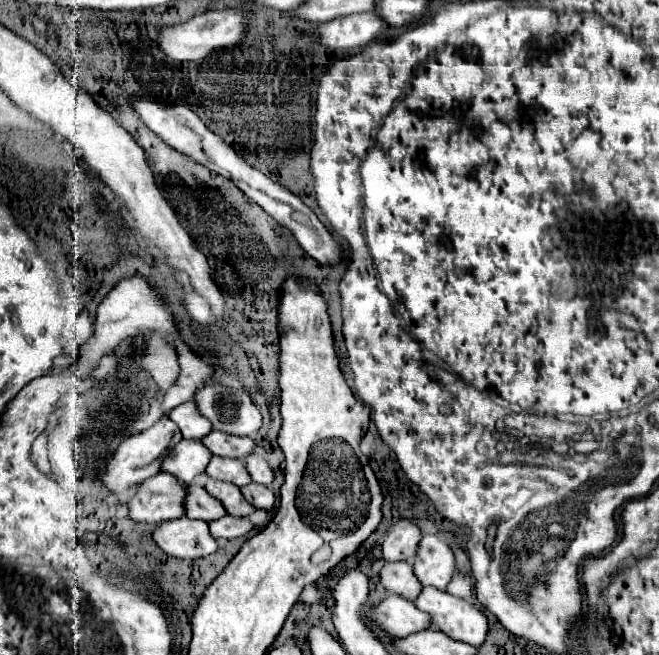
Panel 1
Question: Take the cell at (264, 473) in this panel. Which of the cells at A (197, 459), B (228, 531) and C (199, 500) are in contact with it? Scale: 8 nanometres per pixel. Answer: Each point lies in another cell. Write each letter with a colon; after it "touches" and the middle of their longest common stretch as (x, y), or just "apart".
A: apart
B: apart
C: apart

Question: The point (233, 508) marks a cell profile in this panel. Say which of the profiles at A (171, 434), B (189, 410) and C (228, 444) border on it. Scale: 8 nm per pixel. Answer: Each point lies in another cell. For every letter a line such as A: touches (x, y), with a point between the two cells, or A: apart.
A: apart
B: apart
C: apart

